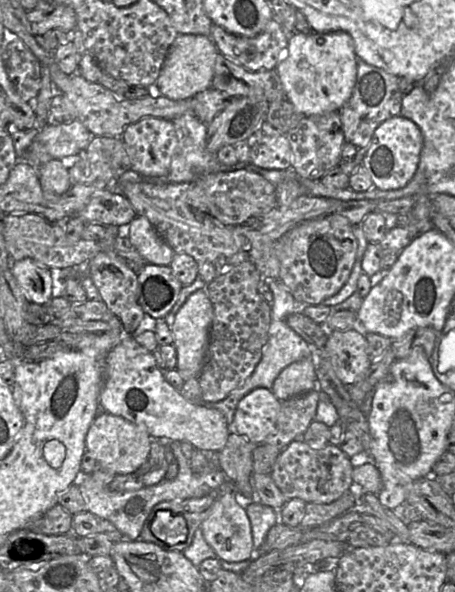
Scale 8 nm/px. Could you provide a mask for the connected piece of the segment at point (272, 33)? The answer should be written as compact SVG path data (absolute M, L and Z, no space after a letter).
M273 18L254 37L232 34L212 23L210 37L224 57L251 71L261 71L276 68L287 50L290 34Z

